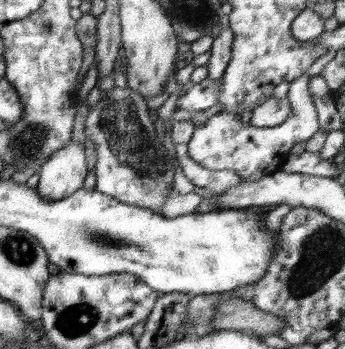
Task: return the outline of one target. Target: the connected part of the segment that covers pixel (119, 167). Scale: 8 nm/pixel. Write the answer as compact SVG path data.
M115 87L108 90L106 98L90 101L91 109L85 122L85 134L88 140L92 140L96 146L96 185L95 188L102 193L113 197L134 207L148 209L154 213L160 213L169 198L169 187L174 190L174 169L172 157L164 146L164 138L159 138L154 129L154 124L148 114L148 106L145 99L133 89Z

